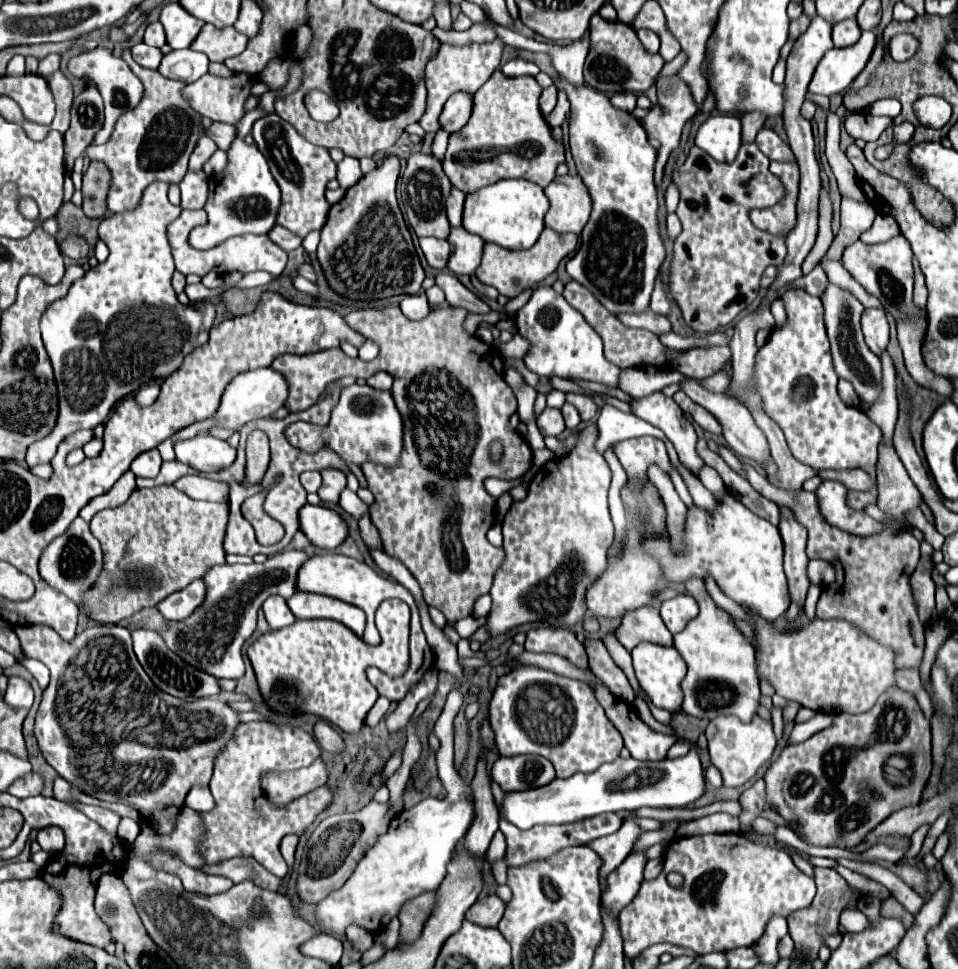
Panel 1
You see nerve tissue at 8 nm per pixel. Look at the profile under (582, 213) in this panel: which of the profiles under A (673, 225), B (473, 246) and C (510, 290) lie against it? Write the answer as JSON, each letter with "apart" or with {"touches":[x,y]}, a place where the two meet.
{"A":"apart","B":"apart","C":{"touches":[561,233]}}

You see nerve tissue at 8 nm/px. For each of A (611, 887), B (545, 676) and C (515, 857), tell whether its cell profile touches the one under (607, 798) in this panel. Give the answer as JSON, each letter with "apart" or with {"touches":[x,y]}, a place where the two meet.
{"A":"apart","B":{"touches":[586,772]},"C":{"touches":[565,823]}}

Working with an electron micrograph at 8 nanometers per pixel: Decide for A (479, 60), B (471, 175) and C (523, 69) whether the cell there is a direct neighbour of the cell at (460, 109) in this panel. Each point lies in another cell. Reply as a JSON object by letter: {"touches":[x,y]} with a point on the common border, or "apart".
{"A":{"touches":[446,101]},"B":{"touches":[468,118]},"C":"apart"}

